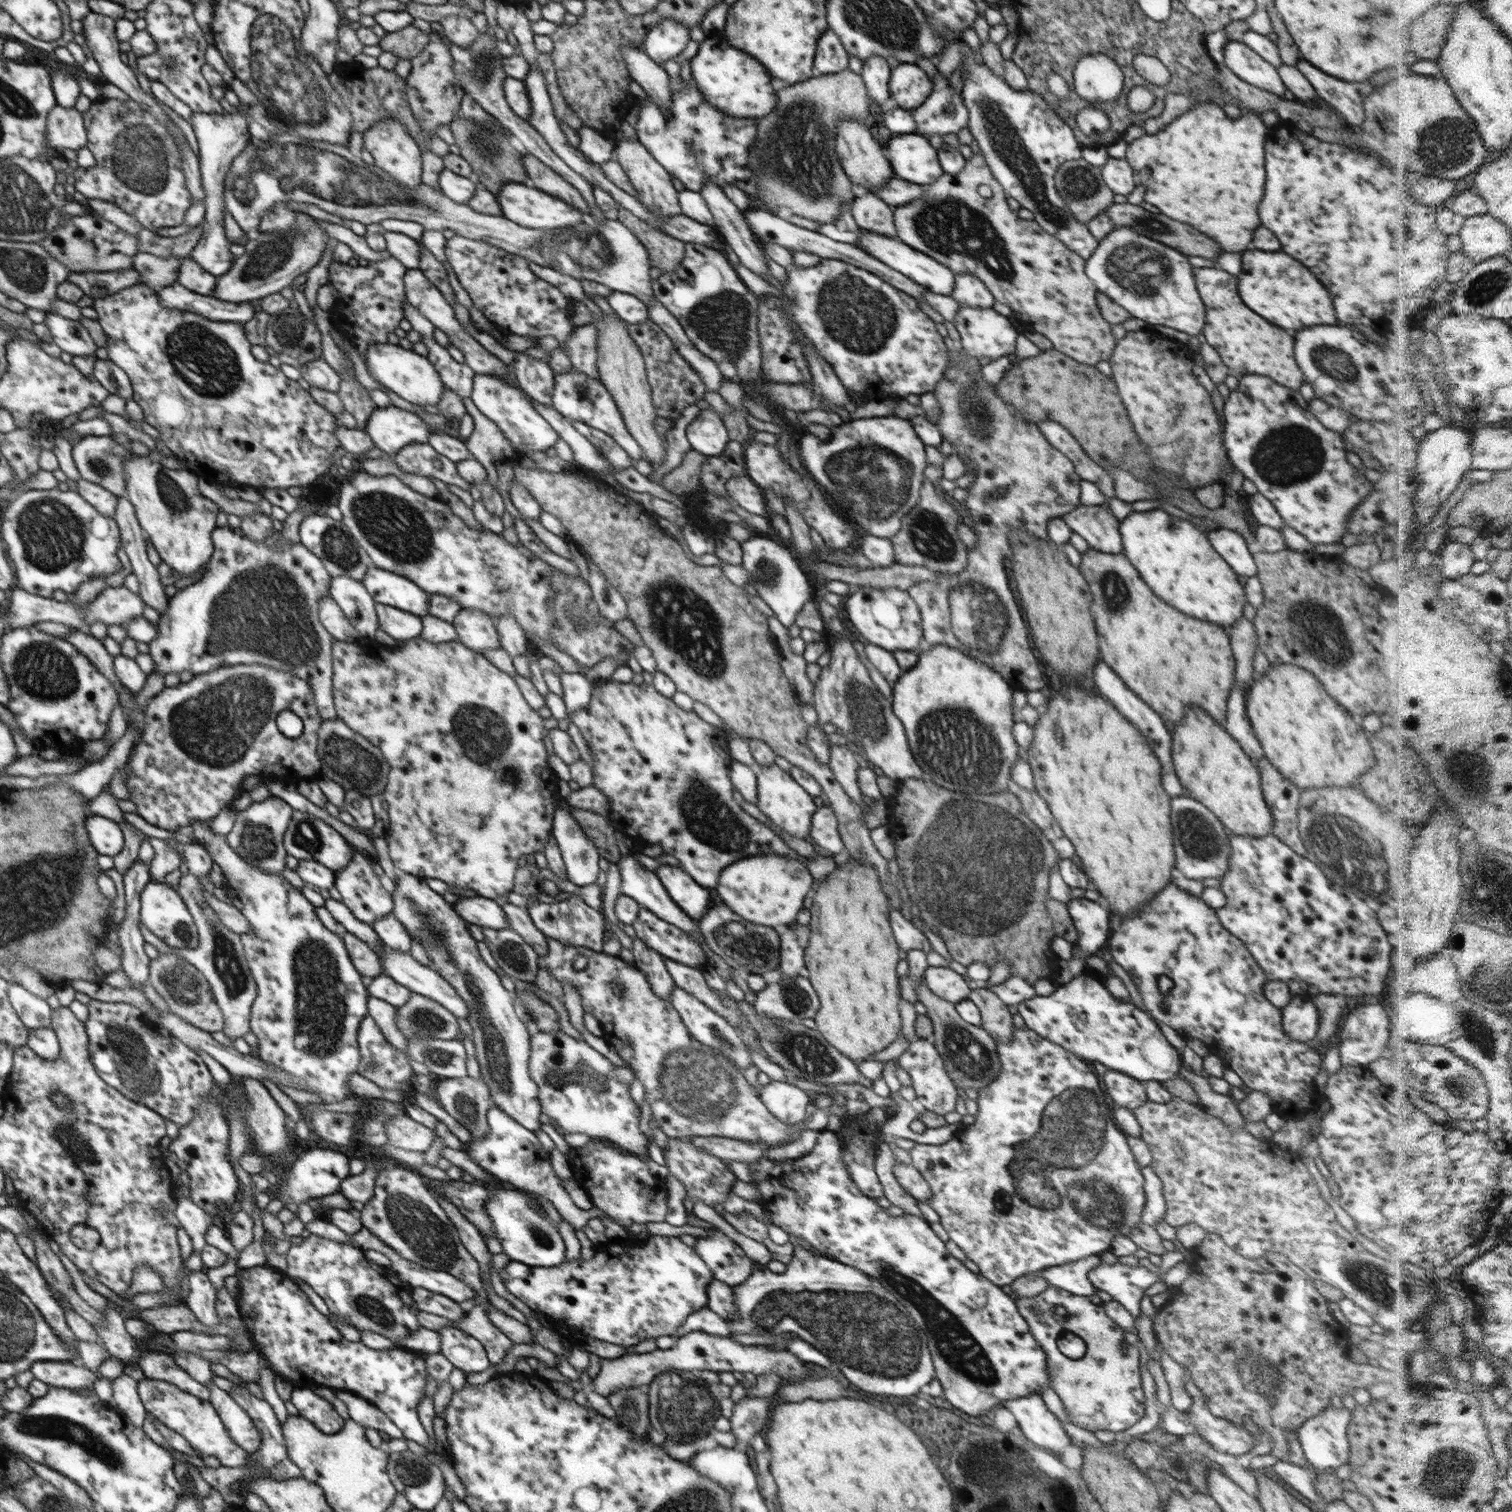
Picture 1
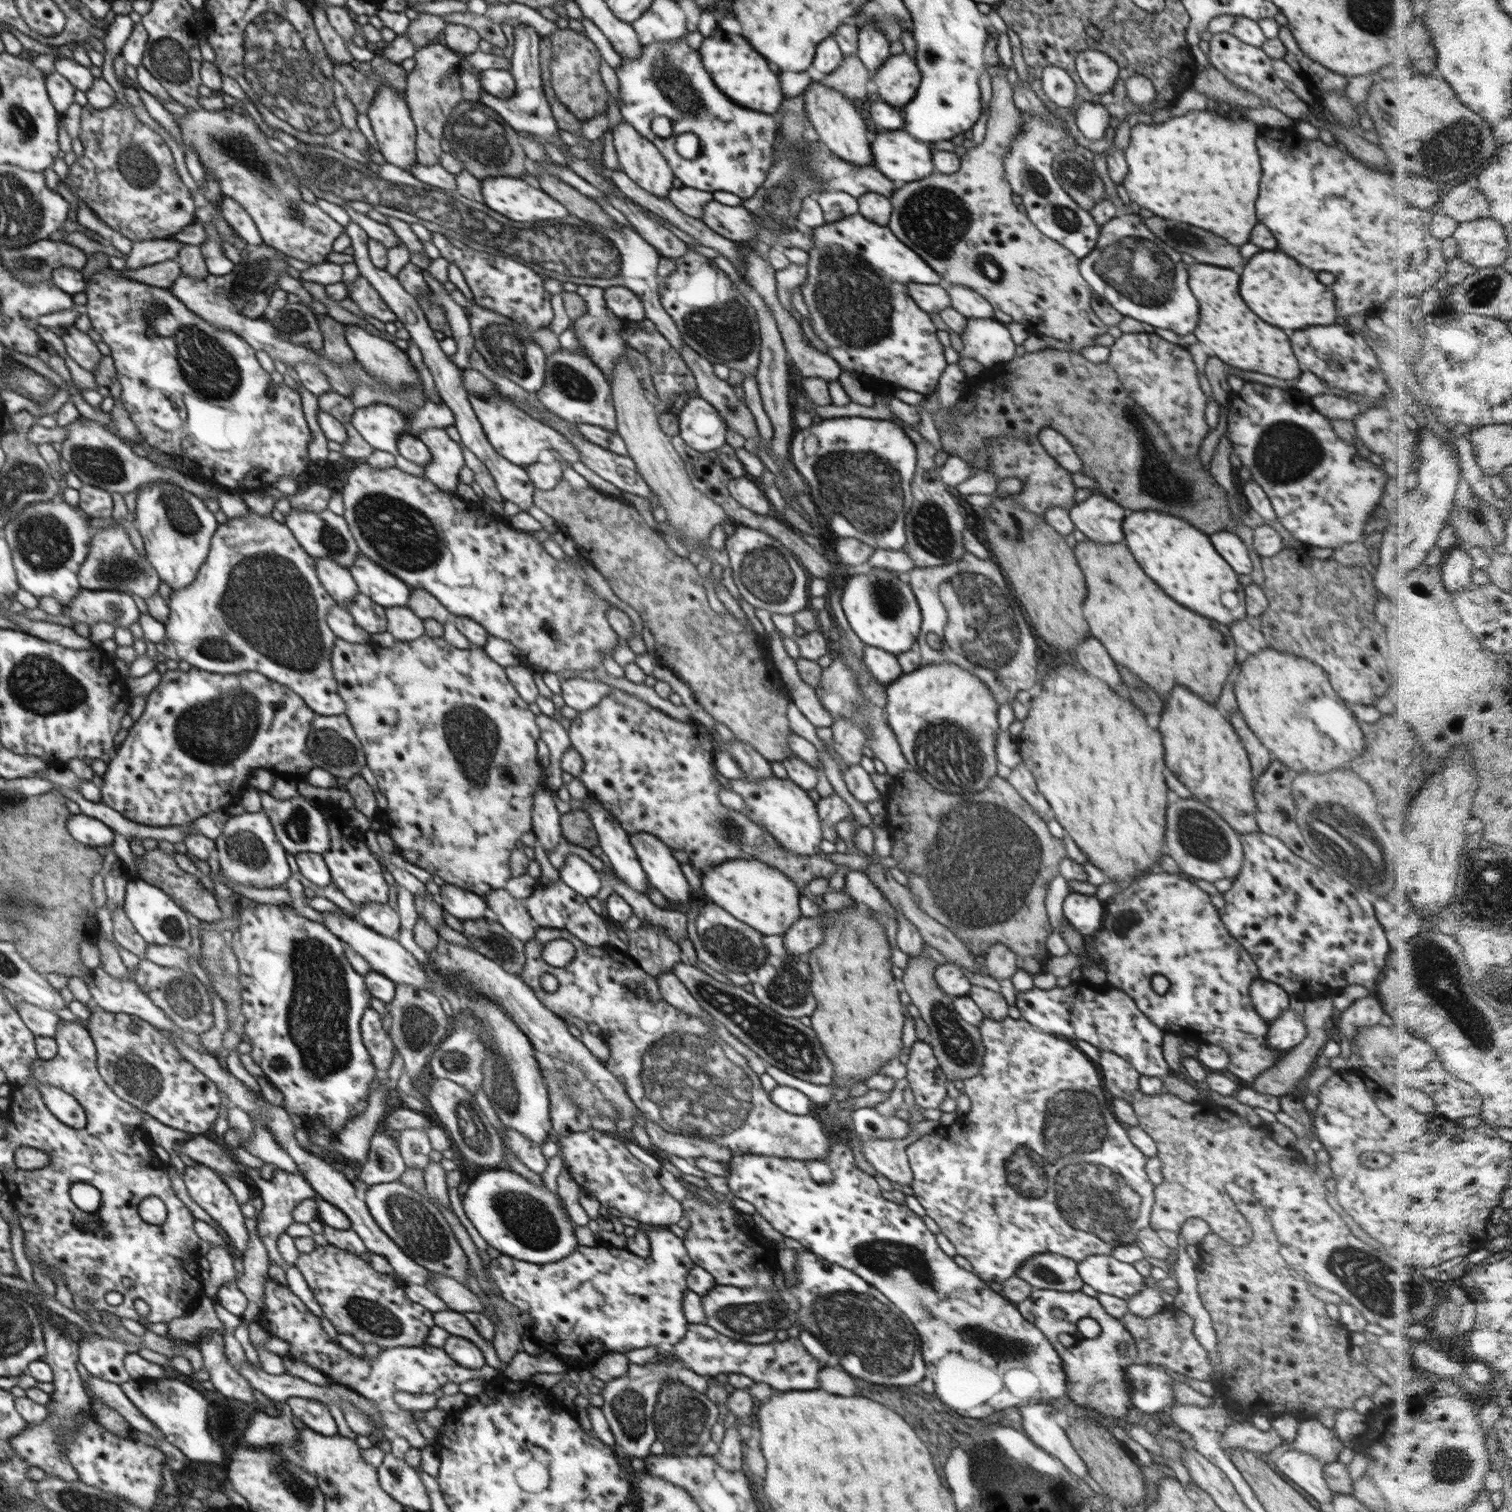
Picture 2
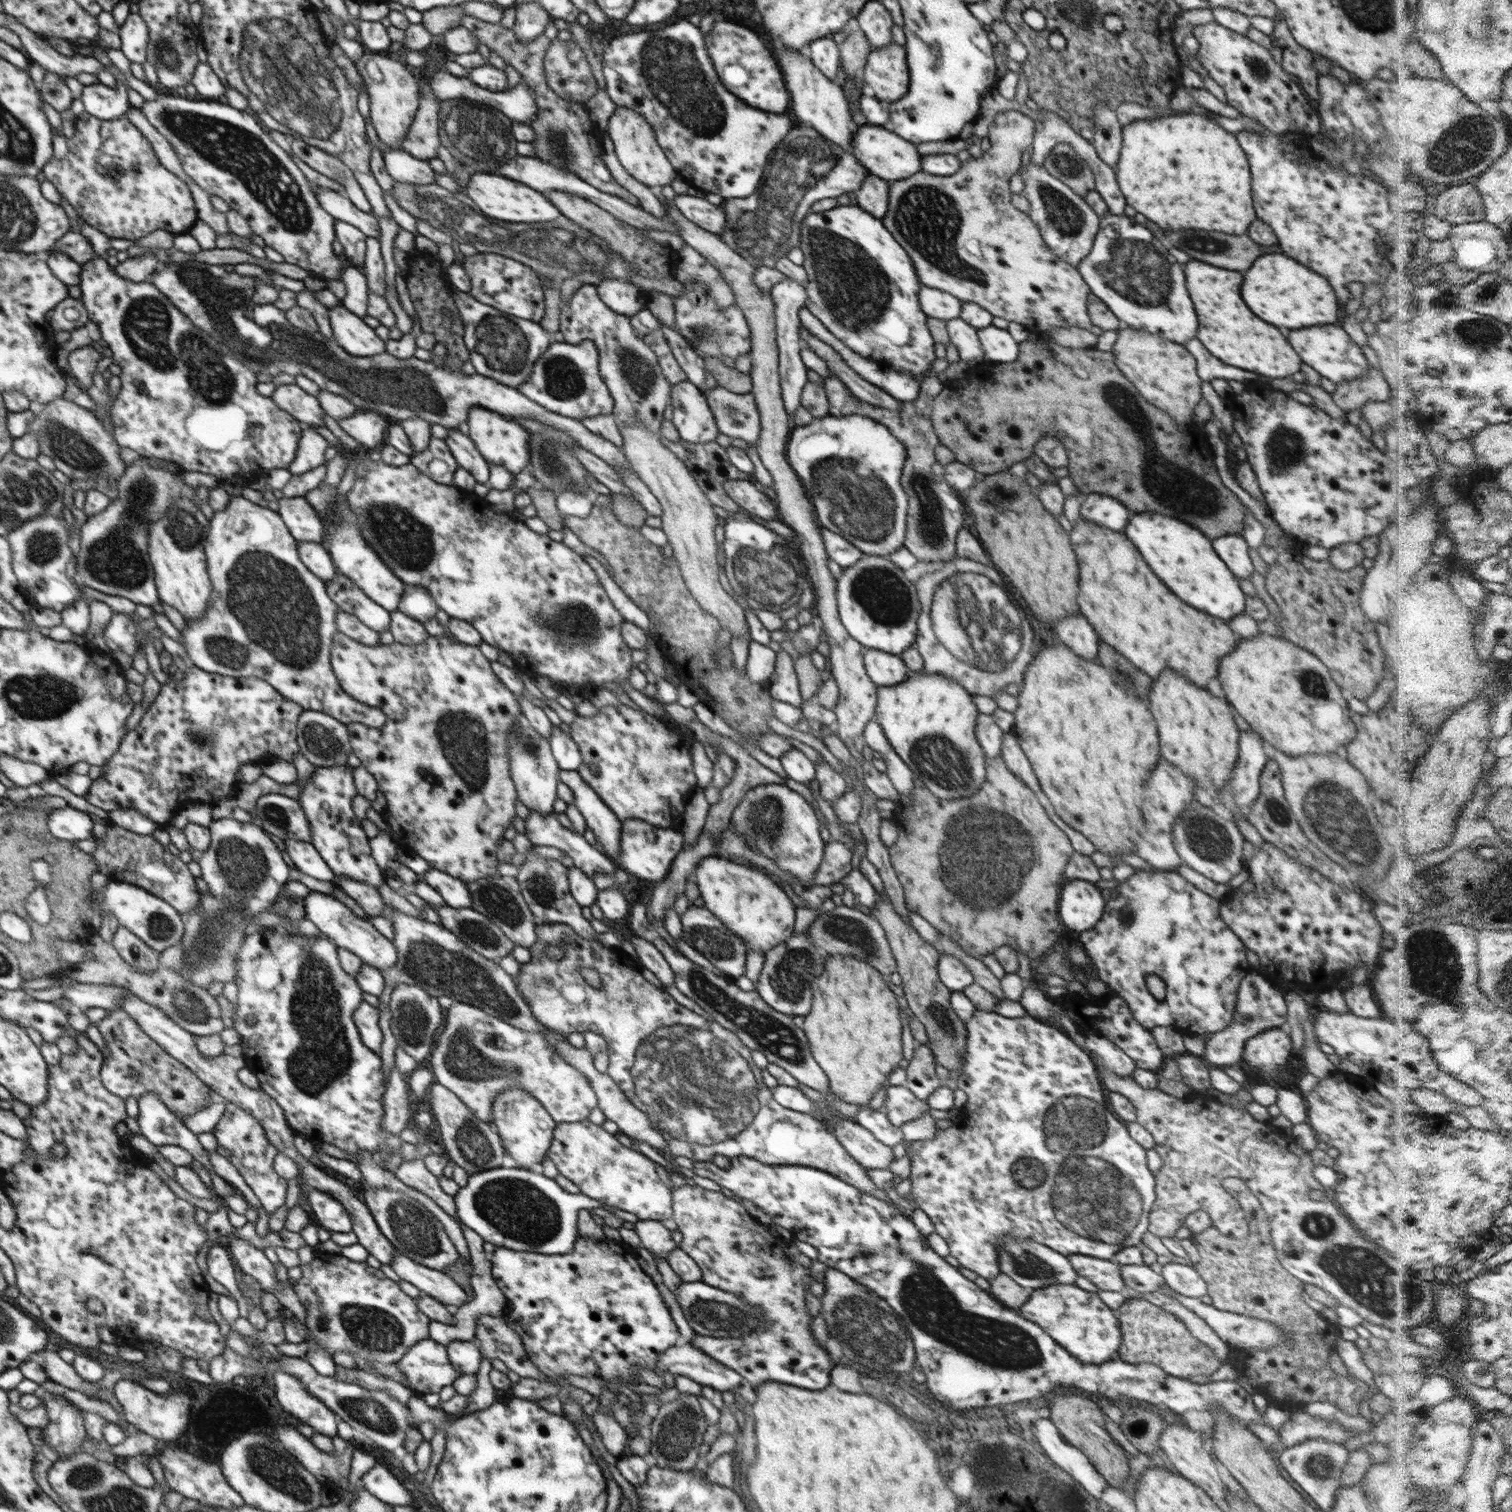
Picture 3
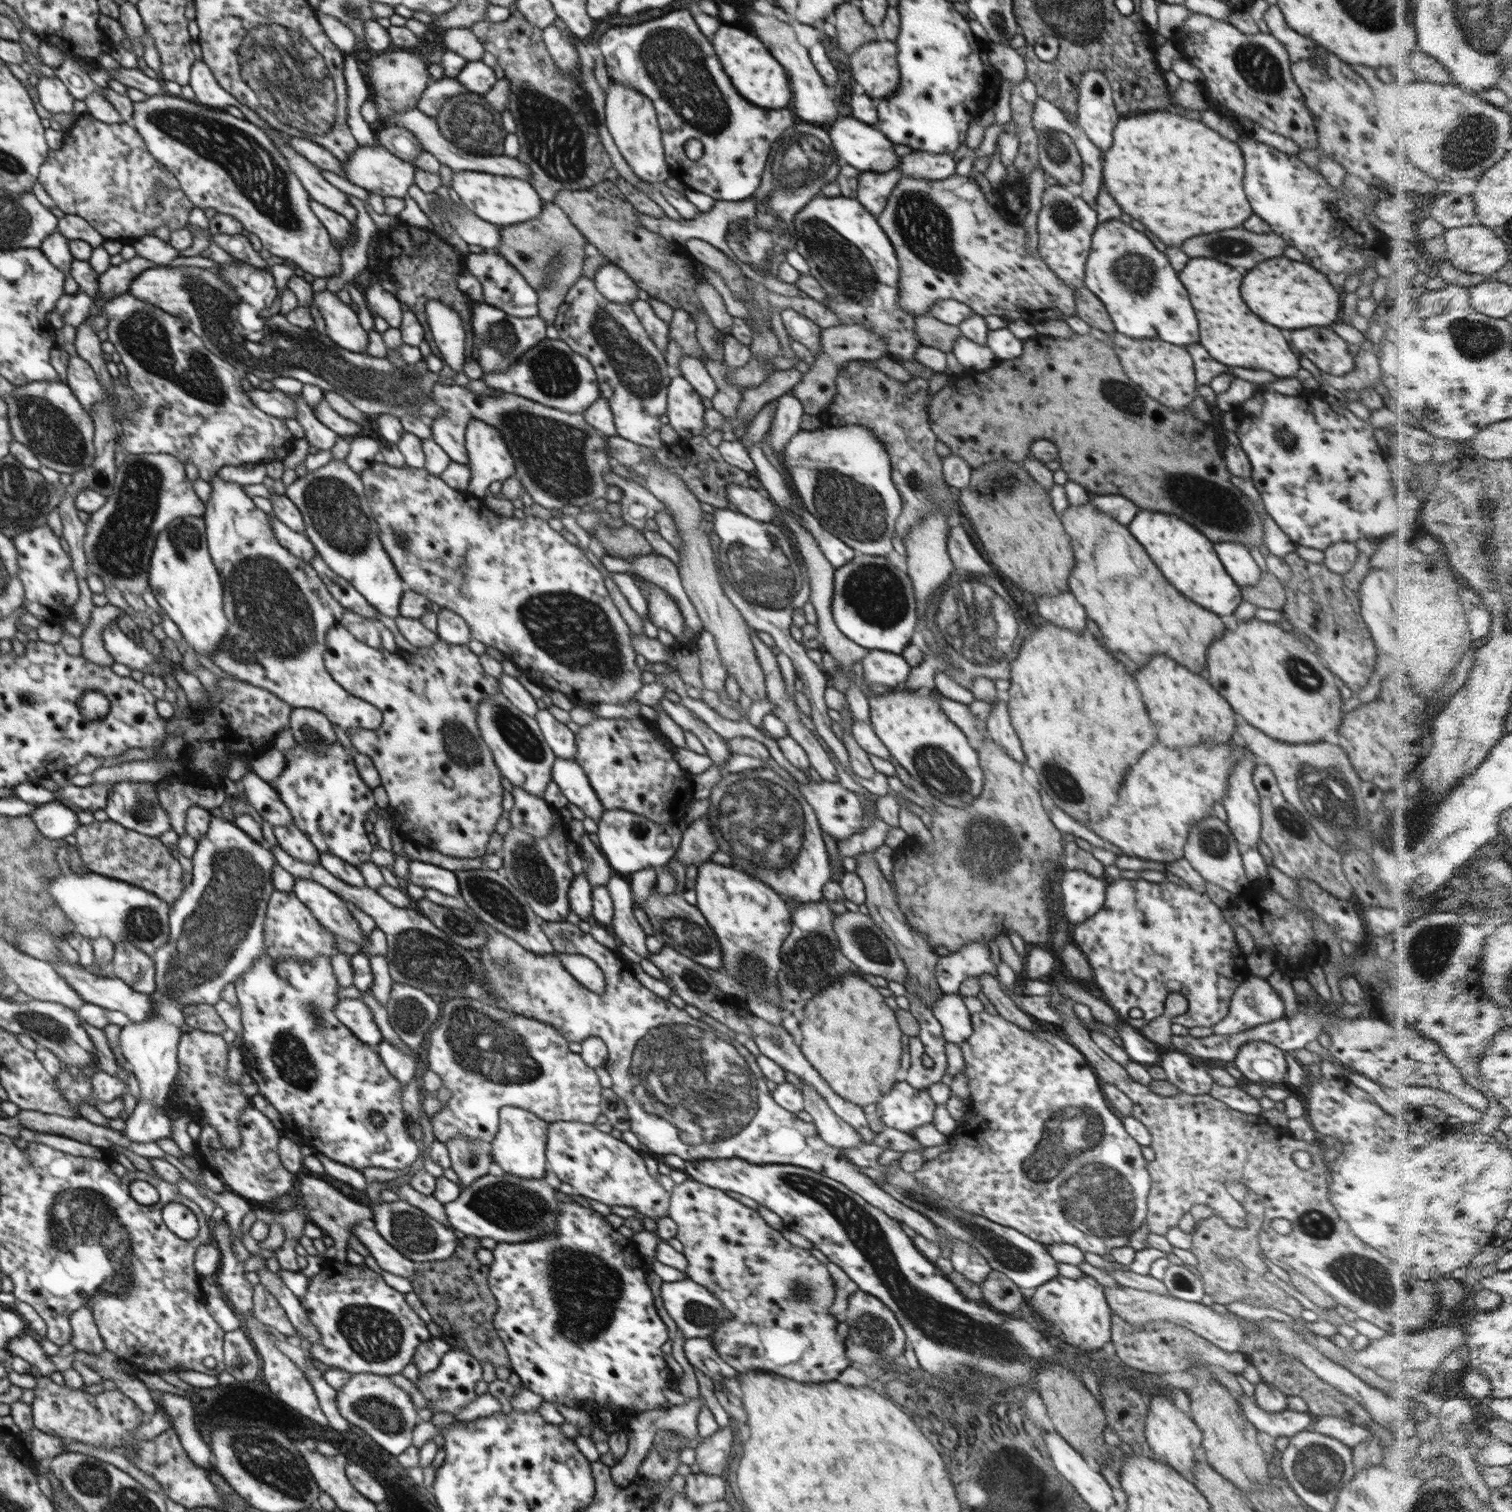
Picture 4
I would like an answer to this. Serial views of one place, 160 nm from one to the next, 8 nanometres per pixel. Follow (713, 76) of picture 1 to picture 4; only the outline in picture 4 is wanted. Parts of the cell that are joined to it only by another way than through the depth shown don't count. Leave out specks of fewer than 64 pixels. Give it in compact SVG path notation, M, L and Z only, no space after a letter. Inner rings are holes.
M720 26L718 32L712 38L712 46L722 62L724 72L730 76L730 80L734 82L734 88L752 104L760 106L760 108L786 108L789 100L793 98L792 90L790 90L790 82L786 82L786 72L784 68L774 60L774 57L766 46L760 46L760 40L754 38L752 34L740 30L740 28L732 28L732 26Z

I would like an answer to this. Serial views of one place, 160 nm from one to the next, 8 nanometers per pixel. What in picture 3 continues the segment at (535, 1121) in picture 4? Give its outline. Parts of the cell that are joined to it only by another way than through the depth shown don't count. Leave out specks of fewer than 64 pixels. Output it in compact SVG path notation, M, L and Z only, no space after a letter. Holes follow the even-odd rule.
M506 1090L493 1100L493 1120L502 1139L502 1148L520 1168L542 1164L547 1157L557 1122L547 1113L540 1101L522 1090Z

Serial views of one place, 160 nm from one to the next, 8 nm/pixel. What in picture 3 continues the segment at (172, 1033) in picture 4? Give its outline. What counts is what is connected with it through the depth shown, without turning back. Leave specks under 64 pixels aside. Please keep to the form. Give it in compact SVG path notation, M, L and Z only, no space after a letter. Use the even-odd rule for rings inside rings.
M222 818L213 821L209 826L211 843L206 851L197 854L196 860L201 866L201 878L208 885L210 894L201 895L201 904L194 912L188 912L188 923L185 924L185 933L181 942L185 949L185 969L176 970L179 975L188 979L190 984L208 990L214 980L230 982L235 980L237 971L237 956L241 950L243 938L246 935L258 932L263 927L253 924L252 918L267 910L268 905L277 900L280 889L288 882L290 867L282 859L282 854L272 838L266 834L263 827L254 822L238 822L232 818ZM147 1093L138 1099L139 1115L137 1122L140 1132L156 1147L170 1145L180 1146L197 1160L207 1170L212 1171L209 1157L204 1154L198 1135L192 1133L184 1125L160 1097L154 1093Z

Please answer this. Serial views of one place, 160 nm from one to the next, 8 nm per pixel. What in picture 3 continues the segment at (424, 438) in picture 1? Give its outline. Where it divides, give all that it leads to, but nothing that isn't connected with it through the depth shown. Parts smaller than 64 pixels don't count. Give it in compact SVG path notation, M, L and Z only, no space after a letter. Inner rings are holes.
M357 410L352 416L338 420L338 424L363 448L372 451L384 442L391 421L374 411Z

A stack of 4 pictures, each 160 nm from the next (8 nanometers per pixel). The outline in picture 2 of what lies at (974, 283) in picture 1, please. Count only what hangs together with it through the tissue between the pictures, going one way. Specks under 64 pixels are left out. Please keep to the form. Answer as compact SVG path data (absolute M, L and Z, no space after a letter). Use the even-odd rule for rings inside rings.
M949 284L945 286L951 306L966 318L990 318L994 316L995 308L975 290L967 286Z

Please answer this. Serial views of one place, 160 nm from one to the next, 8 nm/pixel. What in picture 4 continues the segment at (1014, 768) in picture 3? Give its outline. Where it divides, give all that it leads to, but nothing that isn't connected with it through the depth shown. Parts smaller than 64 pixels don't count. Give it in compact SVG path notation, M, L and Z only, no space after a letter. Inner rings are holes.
M998 698L990 703L993 704L993 709L991 716L985 721L990 738L1014 760L1027 762L1017 732L1012 726L1007 703Z

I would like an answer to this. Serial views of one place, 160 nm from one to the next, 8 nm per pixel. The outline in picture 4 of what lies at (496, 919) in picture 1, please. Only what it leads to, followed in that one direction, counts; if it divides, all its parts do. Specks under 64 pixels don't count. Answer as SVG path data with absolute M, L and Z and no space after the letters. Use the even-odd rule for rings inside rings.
M412 860L409 863L410 881L405 884L417 884L423 889L434 888L442 891L442 894L450 896L460 895L460 887L454 871L444 869L430 863Z

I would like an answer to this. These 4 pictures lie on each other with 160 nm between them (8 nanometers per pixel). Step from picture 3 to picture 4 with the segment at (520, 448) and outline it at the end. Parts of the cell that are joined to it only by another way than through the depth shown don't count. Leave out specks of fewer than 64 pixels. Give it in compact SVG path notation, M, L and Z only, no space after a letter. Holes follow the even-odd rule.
M472 417L465 428L465 447L469 456L471 479L468 491L472 496L484 498L489 486L496 481L504 481L516 475L514 459L502 433L492 425Z

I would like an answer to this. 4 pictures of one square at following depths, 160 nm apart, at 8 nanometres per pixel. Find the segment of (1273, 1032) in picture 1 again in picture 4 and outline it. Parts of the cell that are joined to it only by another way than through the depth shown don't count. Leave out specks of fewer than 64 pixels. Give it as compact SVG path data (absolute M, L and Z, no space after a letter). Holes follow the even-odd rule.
M1119 878L1107 885L1105 893L1105 903L1103 904L1103 907L1098 910L1094 916L1088 918L1088 920L1072 926L1073 931L1070 934L1070 940L1073 944L1076 944L1085 955L1086 960L1089 962L1089 965L1093 970L1094 982L1096 982L1098 988L1102 990L1106 1002L1108 1002L1112 1009L1115 1010L1119 1019L1126 1022L1126 1024L1130 1024L1134 1029L1142 1029L1146 1024L1150 1023L1150 1021L1154 1021L1158 1016L1164 1015L1164 1002L1166 996L1168 996L1168 993L1170 992L1181 993L1189 1002L1188 1011L1181 1016L1172 1018L1173 1024L1180 1024L1187 1029L1196 1027L1214 1027L1218 1022L1221 1022L1226 1018L1226 1015L1228 1015L1228 1012L1230 1011L1231 998L1234 991L1238 988L1238 985L1241 982L1244 982L1252 974L1247 965L1246 956L1236 943L1236 937L1234 937L1232 927L1230 927L1230 924L1222 915L1222 909L1218 907L1204 891L1196 890L1191 887L1184 888L1168 880L1156 883L1142 878Z

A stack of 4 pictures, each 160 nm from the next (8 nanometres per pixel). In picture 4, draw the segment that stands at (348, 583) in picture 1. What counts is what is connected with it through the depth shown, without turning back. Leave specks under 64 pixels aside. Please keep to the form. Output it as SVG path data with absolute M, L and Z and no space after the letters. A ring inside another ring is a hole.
M270 514L269 517L271 518L272 534L280 546L285 547L286 550L306 563L310 563L316 557L317 552L305 534L294 532L273 514Z

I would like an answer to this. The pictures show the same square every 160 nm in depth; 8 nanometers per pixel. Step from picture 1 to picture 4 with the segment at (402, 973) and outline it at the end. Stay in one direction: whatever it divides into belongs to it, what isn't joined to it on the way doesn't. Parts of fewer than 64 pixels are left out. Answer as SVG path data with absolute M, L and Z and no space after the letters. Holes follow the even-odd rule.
M307 878L295 879L293 893L310 909L314 918L317 918L326 930L337 938L354 942L359 952L365 950L369 935L365 935L359 922L348 910L347 901L325 886Z

